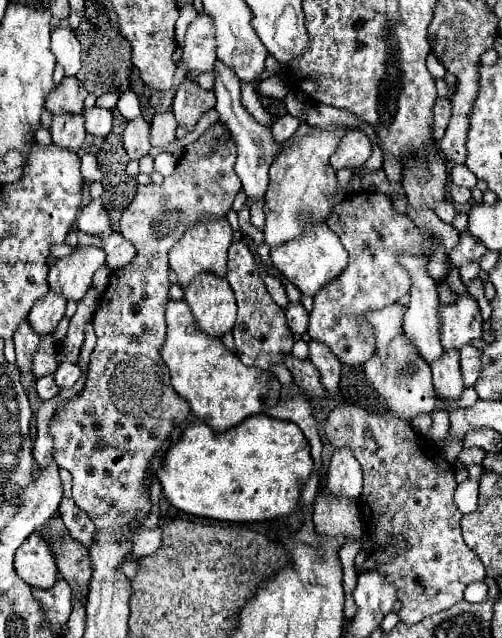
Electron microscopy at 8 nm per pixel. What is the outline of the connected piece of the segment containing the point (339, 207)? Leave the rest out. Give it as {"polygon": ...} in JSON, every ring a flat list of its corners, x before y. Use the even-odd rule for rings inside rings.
{"polygon":[[353,192,335,204,327,226,339,236,341,244,349,252,349,264,321,292,315,294,315,306,309,314,309,336,315,342,325,344,343,364,363,366,373,356,373,338,363,332,361,316,367,310,381,310,411,290,411,278,407,270,397,262,395,250,409,250,411,254,423,254,421,242,431,238,423,228,417,228,409,216,401,216,391,208,387,194,377,192]]}

